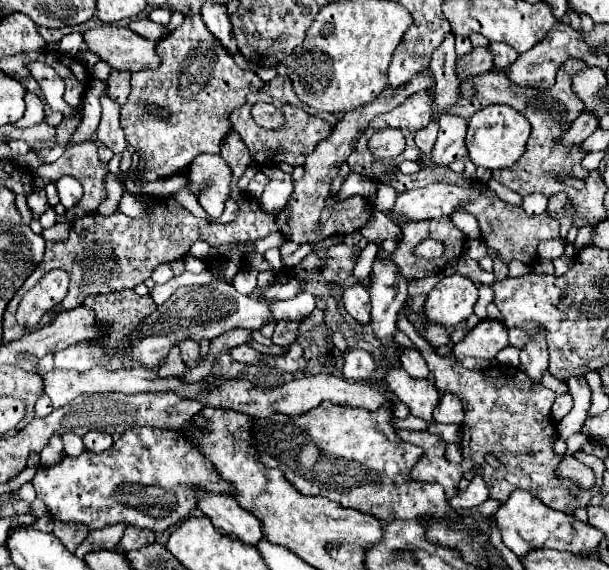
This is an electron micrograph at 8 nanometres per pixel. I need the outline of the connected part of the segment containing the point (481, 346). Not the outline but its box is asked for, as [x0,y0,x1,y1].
[457,318,509,360]

